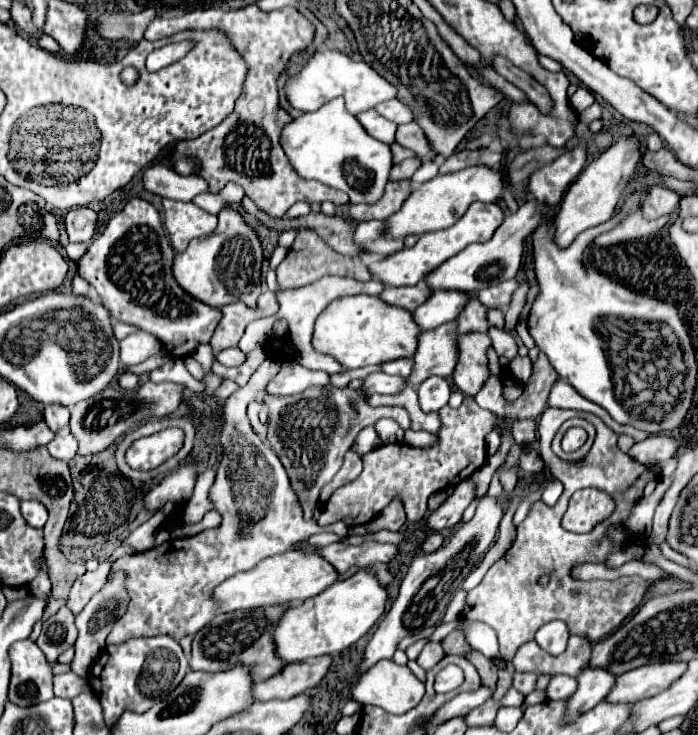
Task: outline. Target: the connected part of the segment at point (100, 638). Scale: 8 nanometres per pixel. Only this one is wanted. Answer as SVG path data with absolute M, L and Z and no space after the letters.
M115 571L115 573L107 575L103 589L91 597L87 607L75 619L75 625L79 629L79 637L77 637L77 643L75 643L75 659L73 659L71 669L79 677L87 677L87 671L91 669L91 665L95 663L95 659L101 655L101 651L105 647L105 639L107 639L111 627L127 611L129 595L127 595L127 589L125 589L125 581L127 581L127 575L123 571Z

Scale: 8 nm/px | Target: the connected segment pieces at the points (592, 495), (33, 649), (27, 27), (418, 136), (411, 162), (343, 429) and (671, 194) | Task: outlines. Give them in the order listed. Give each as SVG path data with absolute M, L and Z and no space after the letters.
M579 491L571 497L565 517L565 529L575 533L587 533L597 523L607 519L615 509L615 501L605 491Z
M31 639L17 641L9 649L11 683L9 701L19 707L31 707L53 697L53 671L43 651Z
M13 3L11 7L11 17L13 21L19 25L19 29L27 35L27 37L35 37L39 31L33 27L31 23L31 11L25 7L19 7L19 3Z
M411 121L411 123L405 123L405 125L399 125L397 127L397 133L395 133L395 141L411 151L415 151L419 157L435 157L425 135L423 135L423 129Z
M405 159L397 165L393 165L391 173L389 173L389 181L401 181L401 179L411 179L411 175L417 171L417 167L421 165L419 159Z
M309 387L297 395L265 395L263 401L269 411L267 441L281 459L291 485L295 487L305 519L313 517L319 491L339 471L343 455L361 427L375 425L381 417L395 419L403 429L409 429L411 423L405 407L371 407L361 389L353 387Z
M653 187L649 191L647 203L643 205L643 217L645 219L657 219L661 215L669 215L677 209L679 201L681 201L679 191L667 191L661 187Z

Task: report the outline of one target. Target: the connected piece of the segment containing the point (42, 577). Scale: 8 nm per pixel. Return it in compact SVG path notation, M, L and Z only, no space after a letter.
M41 571L37 575L37 579L33 579L31 585L29 585L29 591L35 593L35 595L47 595L49 589L51 589L51 581L49 581L49 577L47 577L45 571Z

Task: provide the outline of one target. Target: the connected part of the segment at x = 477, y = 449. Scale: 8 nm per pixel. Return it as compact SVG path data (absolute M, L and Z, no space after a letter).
M465 397L461 407L459 409L451 409L449 405L441 407L439 409L439 417L441 417L441 429L439 429L439 441L433 443L431 447L425 447L425 449L419 449L419 447L407 447L405 443L395 443L395 445L381 445L377 447L375 451L367 453L361 457L363 461L363 471L361 475L339 487L331 497L329 501L325 503L325 509L321 513L321 517L317 519L317 523L321 527L329 525L329 523L335 523L335 521L343 521L347 523L349 527L357 527L357 525L365 525L369 523L375 515L379 515L379 511L383 507L387 507L387 503L391 503L391 499L395 495L401 495L403 503L405 503L405 512L408 521L421 521L425 517L425 511L427 511L427 499L429 495L449 487L449 485L457 485L461 481L465 481L473 471L477 471L481 465L483 465L483 459L485 459L485 435L491 431L491 429L509 429L515 443L517 445L533 445L537 441L537 423L535 419L515 419L511 423L507 423L505 419L499 419L495 413L491 411L483 411L477 403L475 403L475 397Z

